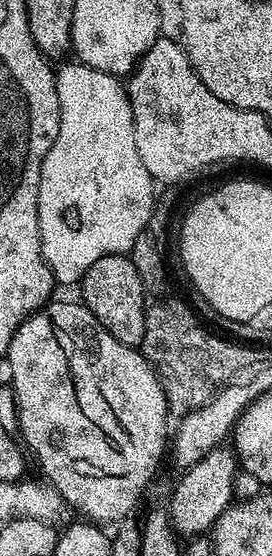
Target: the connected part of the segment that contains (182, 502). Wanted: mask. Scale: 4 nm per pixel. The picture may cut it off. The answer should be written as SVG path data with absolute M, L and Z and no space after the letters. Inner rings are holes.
M229 448L212 450L203 460L190 466L180 475L181 479L169 498L169 525L181 536L201 536L212 531L221 513L234 501L233 481L237 474L239 475L237 455Z

